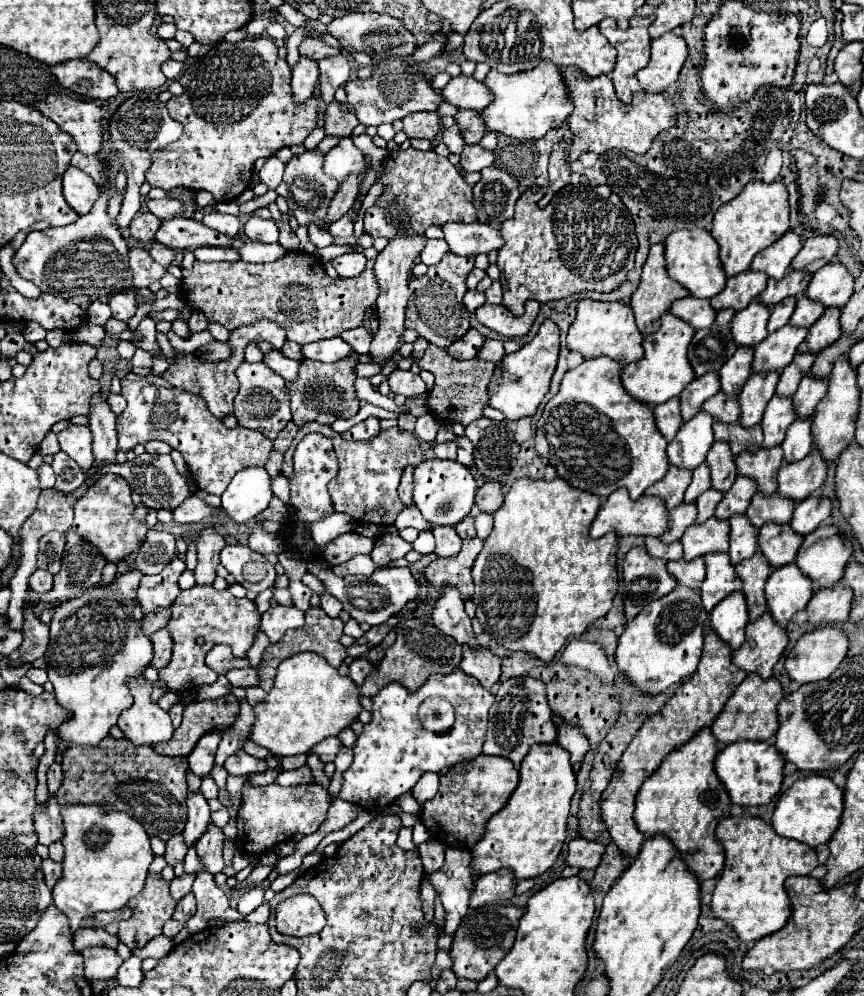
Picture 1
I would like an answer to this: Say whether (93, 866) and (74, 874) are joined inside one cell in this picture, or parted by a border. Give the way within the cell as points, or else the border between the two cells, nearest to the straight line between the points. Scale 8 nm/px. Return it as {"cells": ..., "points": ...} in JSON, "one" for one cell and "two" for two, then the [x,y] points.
{"cells":"one","points":[[83,873]]}

